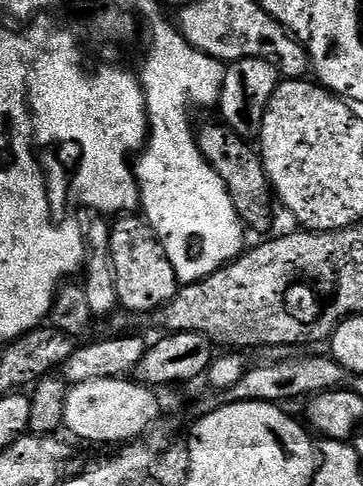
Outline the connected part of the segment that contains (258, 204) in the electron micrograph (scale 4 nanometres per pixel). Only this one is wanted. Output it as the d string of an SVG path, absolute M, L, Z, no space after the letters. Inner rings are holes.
M215 120L207 126L198 126L196 130L198 147L205 156L210 167L224 180L226 191L232 196L234 207L238 209L238 217L247 227L255 226L262 230L270 222L270 198L266 169L262 167L259 151L254 150L249 141L243 140L221 121ZM270 197L270 198L269 198Z

